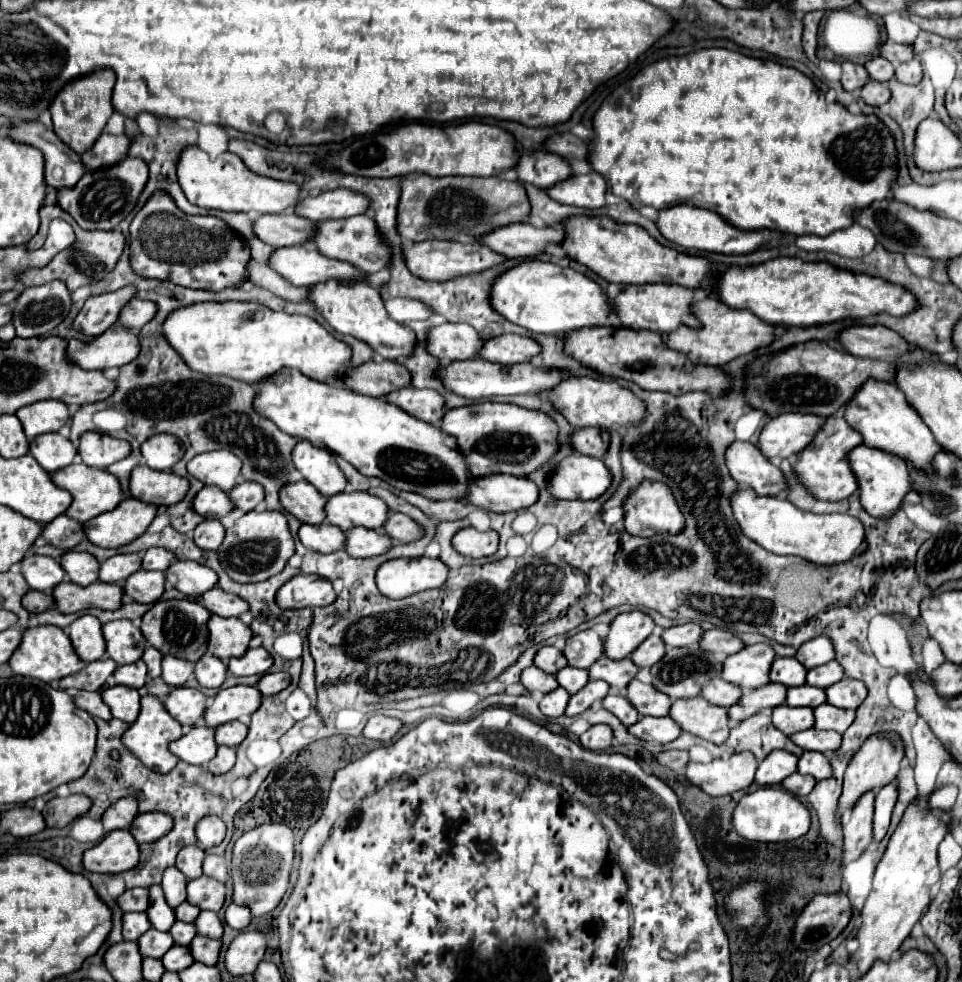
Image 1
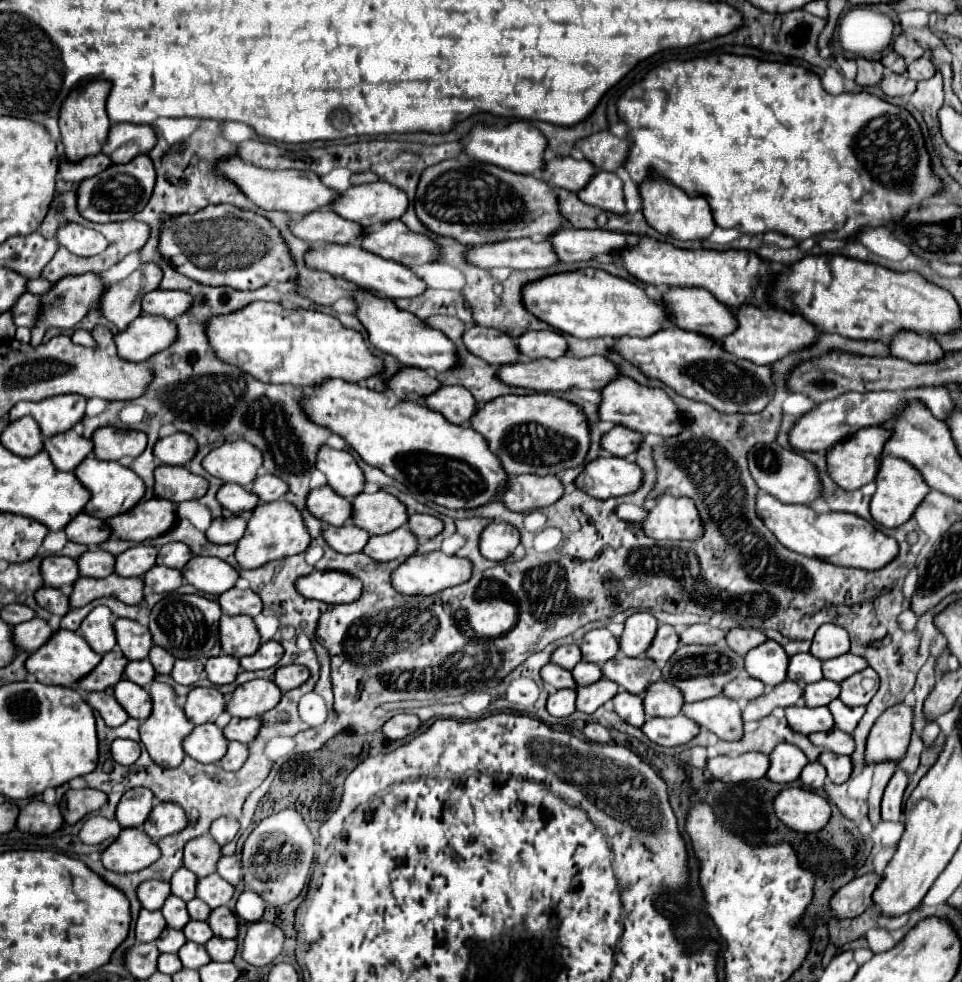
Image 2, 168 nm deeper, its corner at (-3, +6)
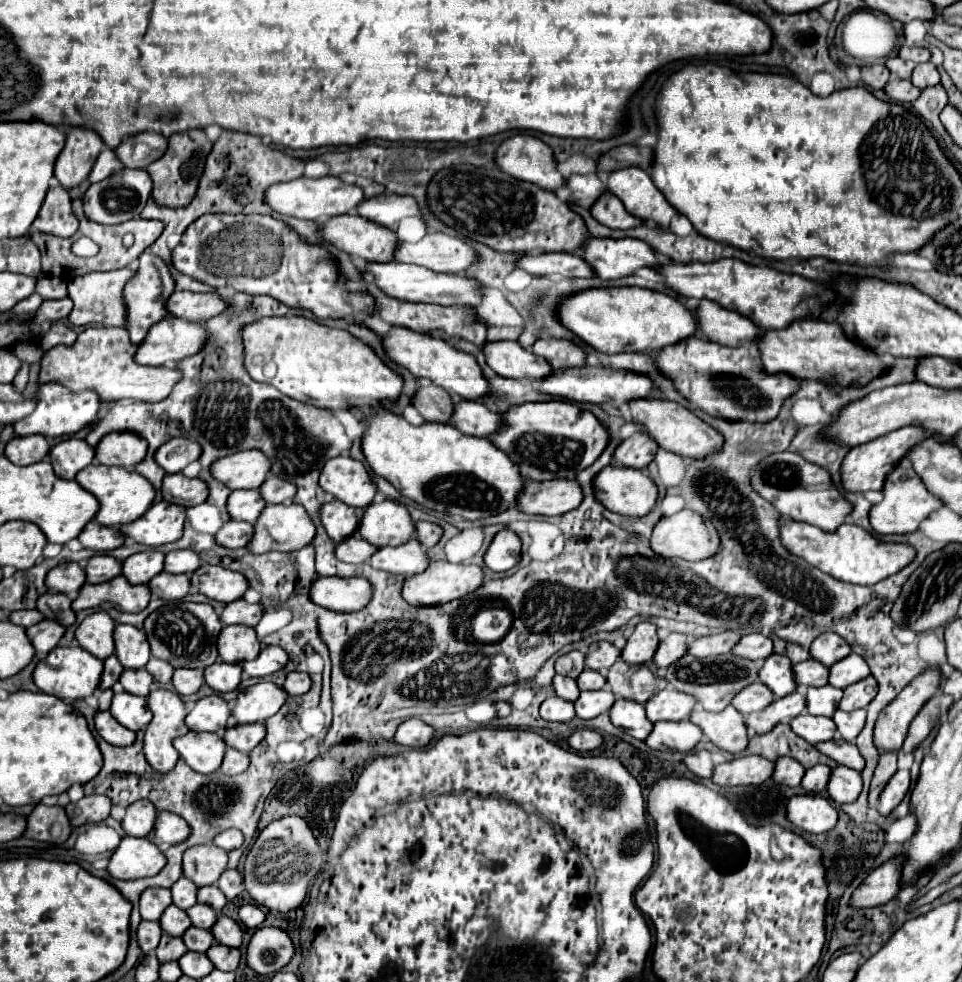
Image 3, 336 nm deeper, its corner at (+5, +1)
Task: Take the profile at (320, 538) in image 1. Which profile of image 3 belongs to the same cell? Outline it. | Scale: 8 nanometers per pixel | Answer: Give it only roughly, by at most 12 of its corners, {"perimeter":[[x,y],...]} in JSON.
{"perimeter":[[357,532],[335,544],[341,562],[361,564],[377,548]]}

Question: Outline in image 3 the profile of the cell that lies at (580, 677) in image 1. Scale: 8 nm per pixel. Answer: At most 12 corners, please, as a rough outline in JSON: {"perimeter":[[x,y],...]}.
{"perimeter":[[595,670],[577,678],[579,690],[601,690],[605,678]]}

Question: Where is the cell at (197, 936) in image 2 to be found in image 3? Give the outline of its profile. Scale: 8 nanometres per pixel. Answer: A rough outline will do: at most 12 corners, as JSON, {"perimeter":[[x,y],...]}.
{"perimeter":[[187,928],[181,936],[187,950],[207,952],[213,934],[203,928]]}

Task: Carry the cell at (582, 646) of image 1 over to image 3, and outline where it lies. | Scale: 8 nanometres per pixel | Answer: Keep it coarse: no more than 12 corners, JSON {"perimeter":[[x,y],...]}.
{"perimeter":[[593,642],[585,666],[605,676],[621,652],[611,642]]}

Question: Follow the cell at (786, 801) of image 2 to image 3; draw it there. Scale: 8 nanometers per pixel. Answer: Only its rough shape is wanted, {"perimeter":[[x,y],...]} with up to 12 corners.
{"perimeter":[[817,794],[793,796],[787,820],[799,830],[823,834],[837,810]]}

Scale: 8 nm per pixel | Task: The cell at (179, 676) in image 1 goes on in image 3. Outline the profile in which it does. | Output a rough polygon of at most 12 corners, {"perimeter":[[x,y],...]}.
{"perimeter":[[177,668],[171,682],[179,694],[203,686],[203,670]]}

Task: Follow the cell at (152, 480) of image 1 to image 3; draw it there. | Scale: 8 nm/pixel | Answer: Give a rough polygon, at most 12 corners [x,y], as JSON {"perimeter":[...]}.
{"perimeter":[[167,474],[163,500],[191,508],[207,500],[207,484]]}

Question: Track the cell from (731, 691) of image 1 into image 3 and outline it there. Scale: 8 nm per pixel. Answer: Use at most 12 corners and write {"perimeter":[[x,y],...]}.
{"perimeter":[[753,682],[735,694],[731,706],[741,714],[759,712],[773,702],[765,684]]}

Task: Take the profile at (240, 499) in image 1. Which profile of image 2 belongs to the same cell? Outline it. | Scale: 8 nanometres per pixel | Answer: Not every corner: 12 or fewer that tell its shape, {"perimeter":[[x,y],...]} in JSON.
{"perimeter":[[261,473],[251,491],[259,501],[277,501],[287,493],[283,479]]}

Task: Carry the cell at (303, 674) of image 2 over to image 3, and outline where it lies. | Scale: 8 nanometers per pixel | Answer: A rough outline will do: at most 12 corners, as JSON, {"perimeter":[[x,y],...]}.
{"perimeter":[[289,672],[283,690],[291,696],[311,688],[307,672]]}

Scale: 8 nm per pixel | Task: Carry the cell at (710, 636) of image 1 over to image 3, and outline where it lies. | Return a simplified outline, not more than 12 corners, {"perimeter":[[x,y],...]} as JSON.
{"perimeter":[[747,634],[733,646],[733,654],[765,660],[773,642],[765,634]]}

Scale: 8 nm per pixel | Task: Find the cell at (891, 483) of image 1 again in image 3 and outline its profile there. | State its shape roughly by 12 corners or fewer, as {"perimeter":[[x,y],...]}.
{"perimeter":[[913,468],[887,474],[871,508],[877,534],[909,534],[939,506]]}

